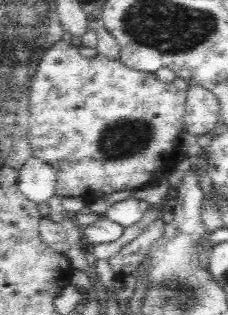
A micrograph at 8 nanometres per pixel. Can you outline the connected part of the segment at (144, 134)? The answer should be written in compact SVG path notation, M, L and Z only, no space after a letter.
M63 37L50 47L41 58L30 83L28 97L28 142L31 144L32 155L49 163L56 172L56 195L65 197L81 197L86 202L94 202L98 199L111 195L118 191L135 190L145 187L155 181L160 172L165 172L165 167L169 165L169 157L173 155L173 147L179 145L179 133L184 127L184 113L186 92L182 92L174 87L173 83L161 82L155 73L137 71L127 67L118 59L114 60L99 53L95 57L85 57L78 52L77 42Z

